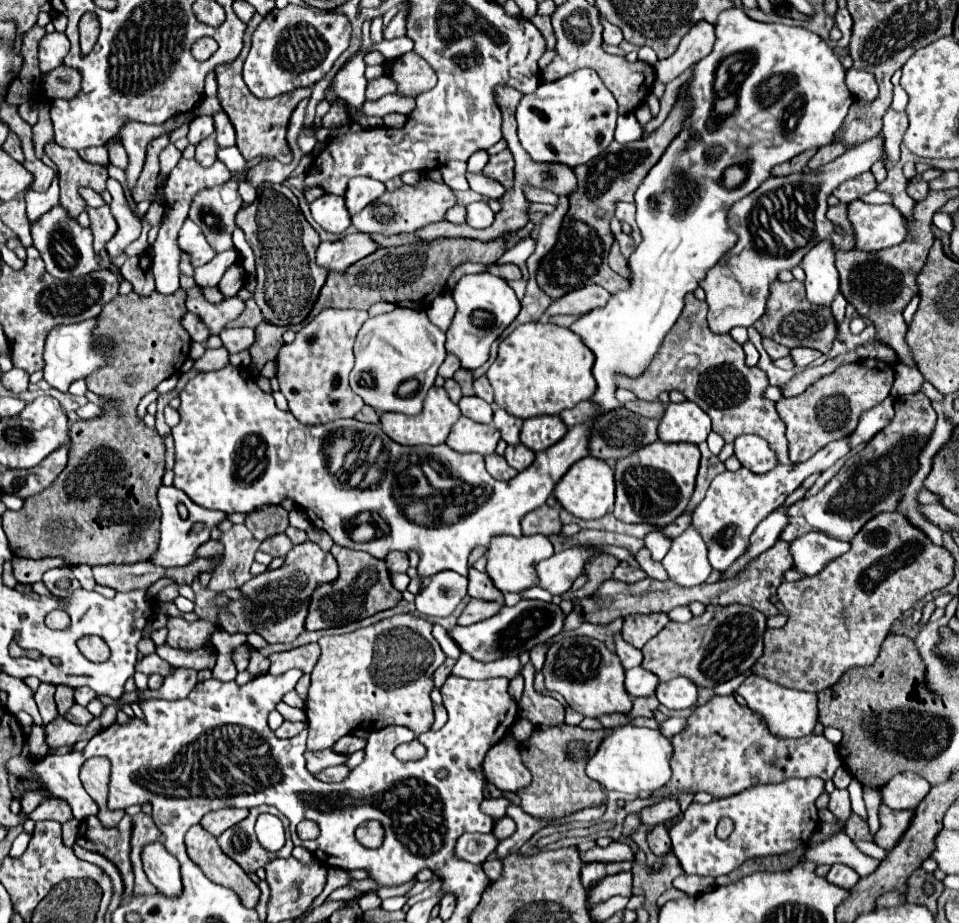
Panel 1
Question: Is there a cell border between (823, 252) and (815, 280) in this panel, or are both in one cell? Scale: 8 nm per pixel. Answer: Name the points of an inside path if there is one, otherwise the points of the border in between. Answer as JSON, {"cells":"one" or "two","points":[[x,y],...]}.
{"cells":"one","points":[[816,266]]}

